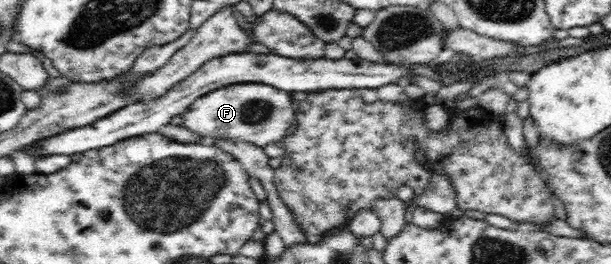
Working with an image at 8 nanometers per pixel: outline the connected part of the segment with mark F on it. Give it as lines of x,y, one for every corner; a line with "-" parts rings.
244,82
222,86
197,98
183,114
183,127
217,140
243,140
261,147
279,142
295,117
297,98
286,90
279,90
265,83

